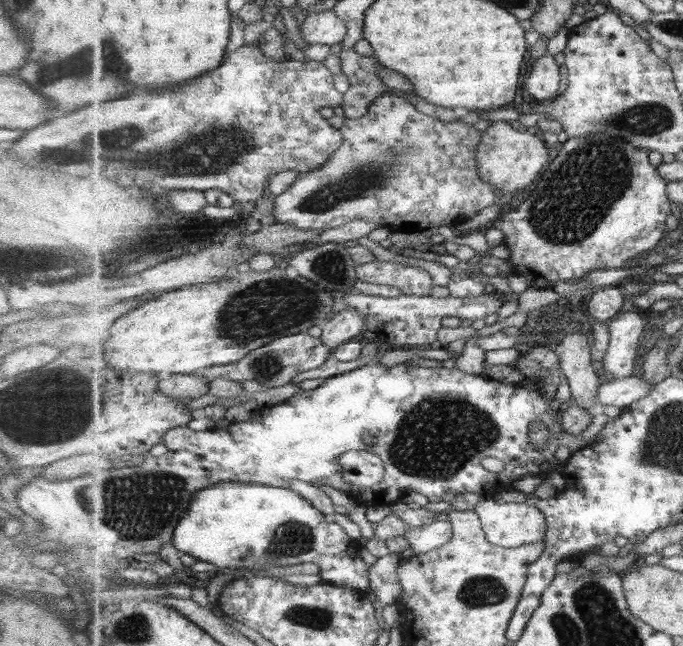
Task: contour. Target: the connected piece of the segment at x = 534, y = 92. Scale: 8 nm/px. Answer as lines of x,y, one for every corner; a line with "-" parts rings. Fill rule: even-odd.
545,53
536,59
525,83
535,103
555,100
565,86
555,56

